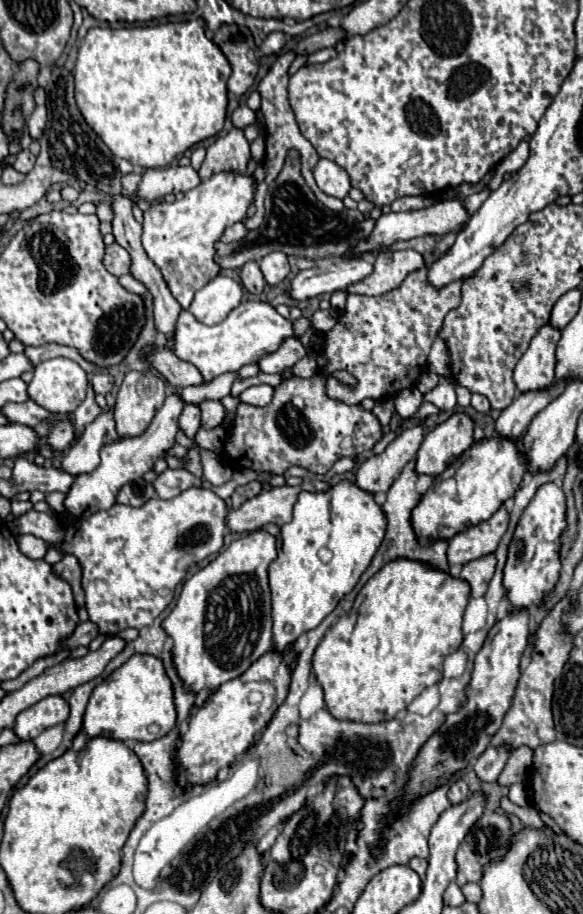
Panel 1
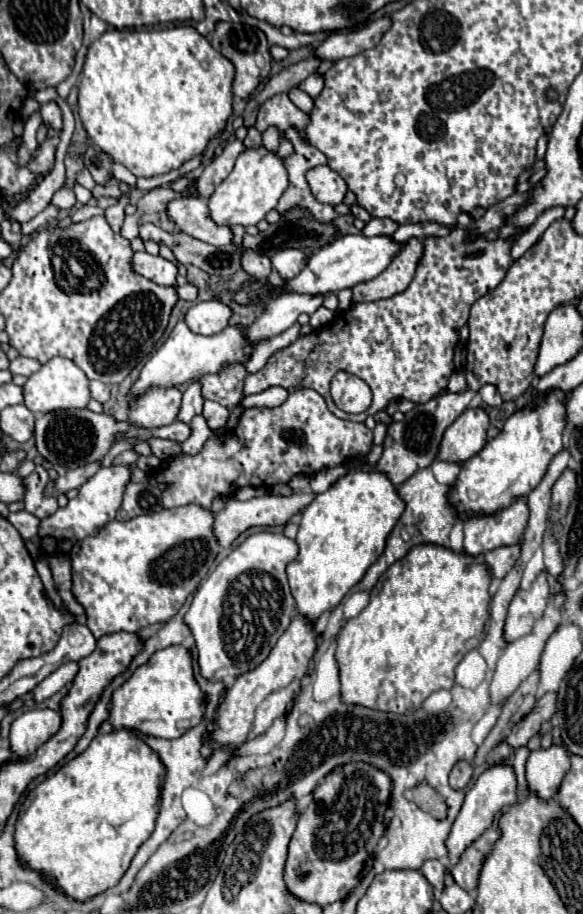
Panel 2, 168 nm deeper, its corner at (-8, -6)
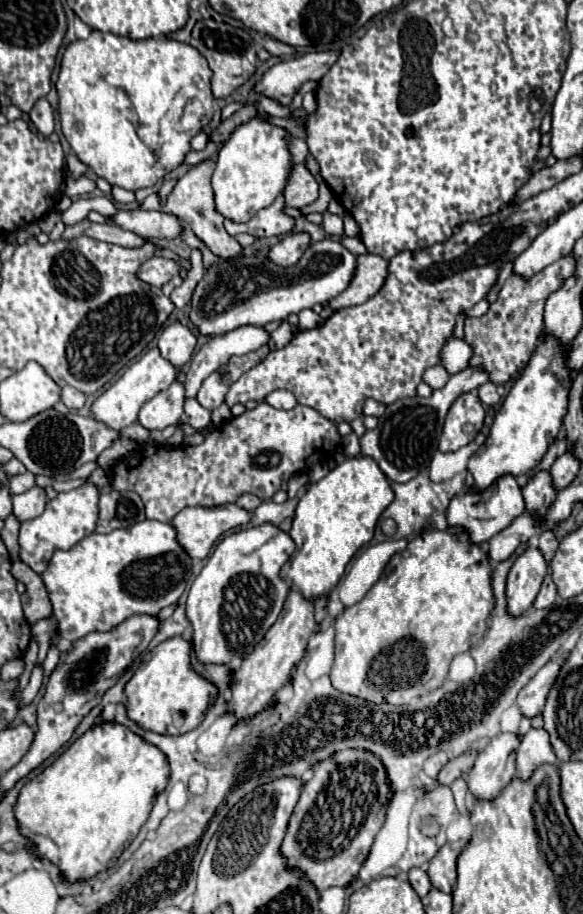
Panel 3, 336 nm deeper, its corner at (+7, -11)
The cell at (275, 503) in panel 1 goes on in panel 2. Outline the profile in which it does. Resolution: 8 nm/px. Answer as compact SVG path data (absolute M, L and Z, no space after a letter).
M294 492L292 496L272 496L272 494L264 494L264 496L258 496L258 498L252 498L252 500L246 500L246 502L240 502L236 498L230 498L224 508L214 514L214 526L212 526L212 532L216 534L216 540L220 546L228 548L238 534L242 534L244 530L252 528L252 526L280 526L280 524L288 524L290 520L294 520L300 510L304 510L310 502L314 500L314 492Z

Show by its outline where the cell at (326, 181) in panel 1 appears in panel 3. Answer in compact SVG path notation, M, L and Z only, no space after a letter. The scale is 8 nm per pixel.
M293 165L291 173L287 177L287 185L285 185L283 195L285 195L287 207L303 209L319 197L319 183L307 171L305 165Z

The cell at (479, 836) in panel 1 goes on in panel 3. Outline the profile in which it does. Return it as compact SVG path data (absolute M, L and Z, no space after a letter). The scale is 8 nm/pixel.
M461 839L455 843L445 843L445 847L437 851L437 855L431 859L429 869L427 869L433 887L445 893L453 891L457 883L457 857L461 855L465 847L467 847L467 841Z

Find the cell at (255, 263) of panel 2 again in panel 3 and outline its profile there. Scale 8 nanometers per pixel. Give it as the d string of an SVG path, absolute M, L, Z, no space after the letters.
M207 159L207 161L201 161L199 165L191 167L175 185L175 189L171 191L171 195L167 197L167 203L161 207L163 211L169 211L173 215L177 215L183 223L187 223L195 235L217 255L217 257L223 257L223 259L237 259L243 251L243 247L239 245L237 239L233 239L225 227L223 227L223 221L221 215L217 215L215 207L213 207L213 189L211 189L211 175L215 171L215 161Z

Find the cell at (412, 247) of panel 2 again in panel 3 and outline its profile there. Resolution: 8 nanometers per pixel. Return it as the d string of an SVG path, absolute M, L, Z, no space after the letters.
M359 255L357 257L357 275L353 277L353 283L339 293L335 299L329 301L331 309L343 309L353 307L369 301L385 283L389 275L389 261L381 255Z

